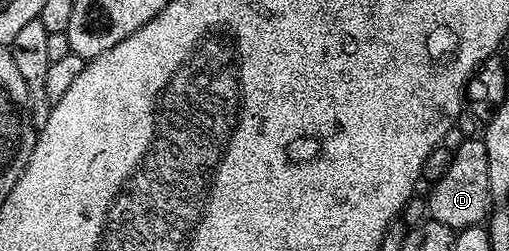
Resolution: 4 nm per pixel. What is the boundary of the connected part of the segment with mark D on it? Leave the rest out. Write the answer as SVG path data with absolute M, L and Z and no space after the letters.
M478 136L463 141L455 149L447 170L435 181L431 194L425 197L427 216L453 230L483 225L493 209L489 191L489 158L485 155L485 143Z

